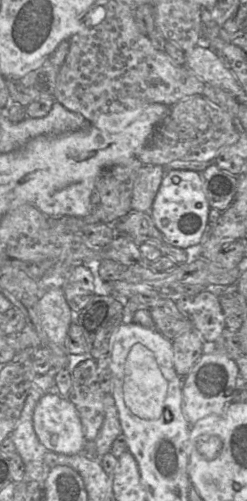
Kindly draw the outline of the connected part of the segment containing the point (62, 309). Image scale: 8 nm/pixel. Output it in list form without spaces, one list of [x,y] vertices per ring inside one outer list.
[[[51,289],[39,301],[42,326],[52,342],[65,349],[66,336],[75,314],[67,303],[64,290]]]

